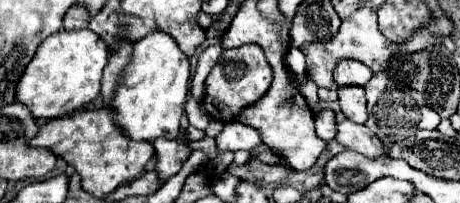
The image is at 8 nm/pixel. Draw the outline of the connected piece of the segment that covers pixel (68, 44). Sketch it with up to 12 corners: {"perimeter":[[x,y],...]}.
{"perimeter":[[59,31],[17,85],[37,119],[99,95],[109,49],[95,31]]}

